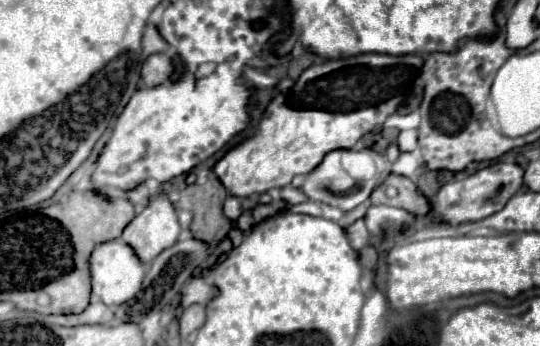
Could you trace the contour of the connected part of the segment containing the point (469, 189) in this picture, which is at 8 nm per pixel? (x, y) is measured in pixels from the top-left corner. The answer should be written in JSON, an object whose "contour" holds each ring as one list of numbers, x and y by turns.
{"contour":[[495,163,487,169,477,171,475,175,445,183,435,199,435,217,437,221,445,221,449,225,459,225,465,221,485,219,505,207,505,203,523,187,523,167,515,163]]}

